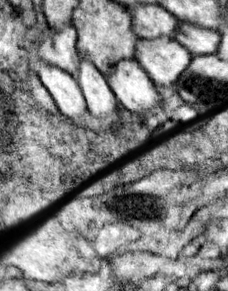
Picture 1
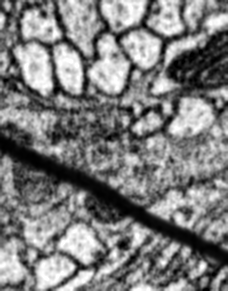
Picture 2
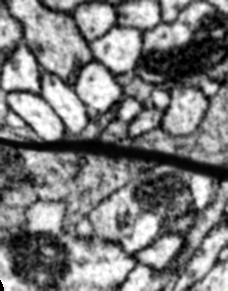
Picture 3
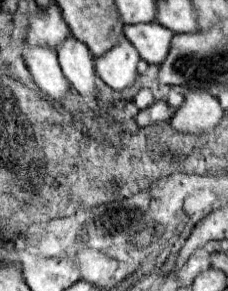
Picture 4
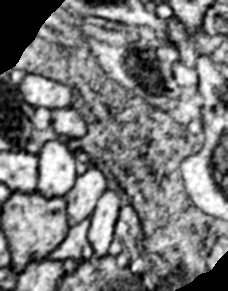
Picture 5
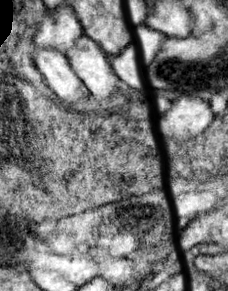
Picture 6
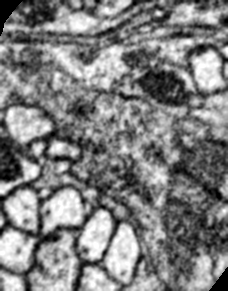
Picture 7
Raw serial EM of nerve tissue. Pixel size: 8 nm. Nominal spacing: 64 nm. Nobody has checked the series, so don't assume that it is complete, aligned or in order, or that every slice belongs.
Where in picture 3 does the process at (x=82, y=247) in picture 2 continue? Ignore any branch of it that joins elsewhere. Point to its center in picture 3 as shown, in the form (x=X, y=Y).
(x=159, y=254)

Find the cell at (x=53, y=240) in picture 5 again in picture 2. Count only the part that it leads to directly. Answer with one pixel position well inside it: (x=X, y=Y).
(x=77, y=3)

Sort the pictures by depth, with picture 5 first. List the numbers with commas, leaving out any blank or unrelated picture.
5, 1, 3, 6, 4, 7, 2

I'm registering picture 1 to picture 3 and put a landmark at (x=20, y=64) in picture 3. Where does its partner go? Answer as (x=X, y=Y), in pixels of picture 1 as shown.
(x=58, y=36)

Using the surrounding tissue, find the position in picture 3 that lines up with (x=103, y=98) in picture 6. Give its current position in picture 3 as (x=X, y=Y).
(x=77, y=127)

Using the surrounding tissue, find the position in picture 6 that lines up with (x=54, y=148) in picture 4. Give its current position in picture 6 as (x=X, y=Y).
(x=62, y=146)

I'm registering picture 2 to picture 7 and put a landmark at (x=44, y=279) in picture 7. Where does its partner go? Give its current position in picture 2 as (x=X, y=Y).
(x=85, y=7)

